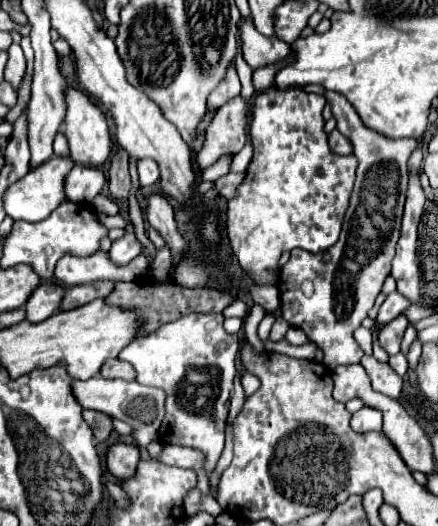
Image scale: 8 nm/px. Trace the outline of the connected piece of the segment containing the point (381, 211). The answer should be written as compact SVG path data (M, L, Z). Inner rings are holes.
M325 91L323 93L325 99L331 105L333 117L337 121L337 129L351 141L353 145L353 155L359 161L359 169L357 169L357 181L355 181L355 189L351 195L351 203L349 209L345 213L345 221L343 221L343 231L339 241L327 249L325 253L307 253L303 249L293 249L291 251L291 259L281 267L283 275L279 281L279 293L281 293L281 315L287 323L291 323L293 327L299 327L305 331L305 335L315 341L323 353L325 359L323 363L331 369L335 369L337 365L349 365L349 363L359 363L363 357L363 349L355 343L353 339L353 331L361 325L361 321L367 317L367 311L373 307L375 297L379 295L385 277L391 273L391 259L395 255L395 245L399 239L399 229L401 229L401 215L403 215L403 205L405 205L405 191L407 191L407 159L413 153L413 149L417 147L415 139L385 139L383 135L377 135L375 131L365 129L365 125L361 123L357 111L353 109L353 105L335 91ZM309 279L313 281L313 295L303 295L301 291L301 283Z

